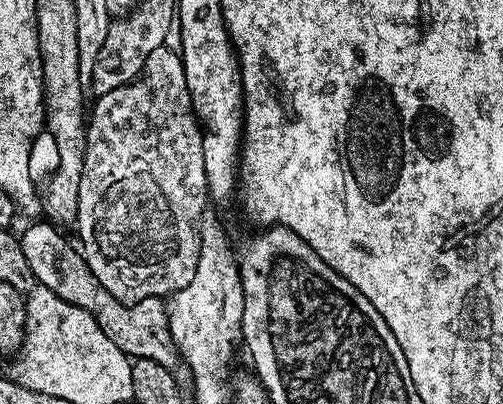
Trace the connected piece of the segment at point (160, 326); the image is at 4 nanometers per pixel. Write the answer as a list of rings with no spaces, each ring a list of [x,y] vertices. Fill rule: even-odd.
[[[50,222],[31,224],[19,236],[21,252],[25,254],[25,262],[29,262],[29,270],[35,275],[36,281],[45,285],[57,298],[77,306],[89,313],[101,326],[105,338],[117,346],[117,350],[127,353],[135,360],[152,360],[175,370],[180,367],[181,357],[175,349],[173,334],[169,330],[167,304],[160,297],[141,298],[135,304],[123,304],[89,270],[82,251],[74,243],[70,244],[62,236],[60,229]]]

